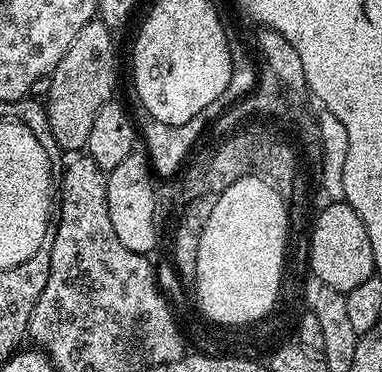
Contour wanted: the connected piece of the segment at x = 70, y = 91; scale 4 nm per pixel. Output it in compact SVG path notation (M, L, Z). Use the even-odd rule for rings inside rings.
M90 20L81 34L73 38L73 46L65 50L61 62L57 62L51 72L52 86L45 99L45 107L49 130L53 130L53 138L64 153L75 154L86 149L97 110L101 110L101 106L116 95L119 68L115 65L115 40L111 36L114 36L112 29L102 20Z

